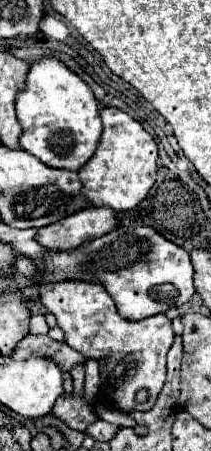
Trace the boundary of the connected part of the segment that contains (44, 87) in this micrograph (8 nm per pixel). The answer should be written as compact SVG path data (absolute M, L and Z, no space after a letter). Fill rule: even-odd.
M56 58L38 60L30 66L26 86L18 92L16 114L24 128L20 136L22 148L50 168L78 172L94 156L102 136L98 100L88 84Z

